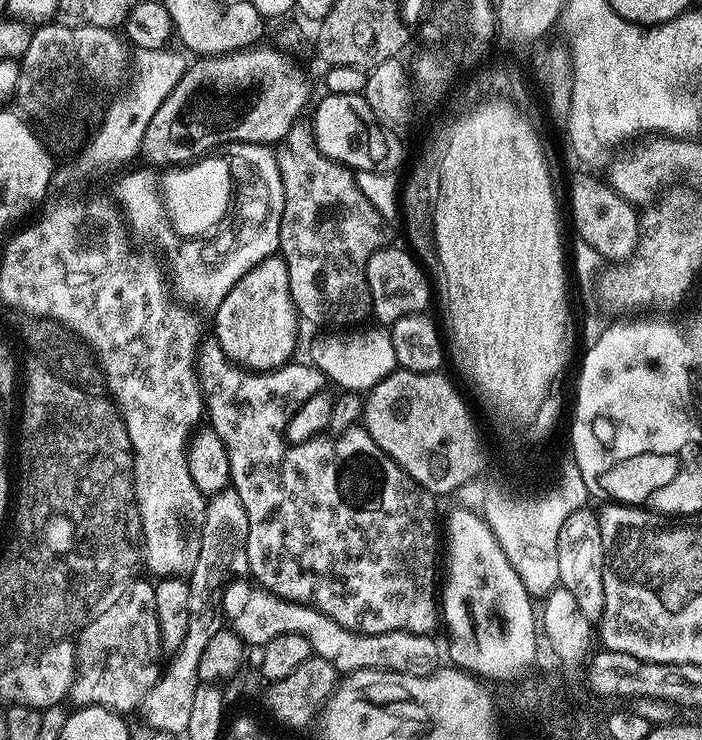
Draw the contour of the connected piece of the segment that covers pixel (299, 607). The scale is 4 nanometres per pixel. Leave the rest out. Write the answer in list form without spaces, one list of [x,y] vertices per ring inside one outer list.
[[[253,587],[253,592],[248,592],[244,596],[244,601],[240,604],[240,609],[236,612],[236,617],[232,620],[232,625],[230,625],[231,631],[234,632],[241,640],[244,641],[245,645],[252,646],[262,646],[266,642],[270,642],[272,638],[278,638],[280,634],[302,634],[306,638],[306,642],[310,642],[313,653],[317,656],[321,656],[324,659],[331,660],[335,664],[336,671],[340,674],[347,674],[349,672],[361,672],[362,670],[374,670],[375,672],[401,672],[407,676],[431,676],[441,667],[442,661],[440,661],[440,656],[442,660],[442,648],[432,641],[433,637],[431,635],[423,636],[422,634],[414,634],[413,632],[387,632],[386,634],[362,634],[361,632],[351,632],[346,630],[342,626],[338,626],[338,622],[334,622],[334,618],[330,618],[326,614],[322,614],[318,609],[313,608],[310,604],[299,604],[297,601],[290,601],[286,598],[278,597],[274,593],[270,593],[264,587]]]

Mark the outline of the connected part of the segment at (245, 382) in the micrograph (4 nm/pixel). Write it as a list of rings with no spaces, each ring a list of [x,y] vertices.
[[[210,342],[210,345],[207,343],[201,349],[198,370],[200,385],[204,389],[208,422],[225,444],[226,451],[232,448],[232,440],[236,440],[236,436],[240,436],[240,444],[244,444],[248,436],[264,436],[268,444],[286,442],[284,428],[293,417],[294,406],[300,407],[312,397],[321,395],[326,385],[326,377],[315,365],[296,363],[289,362],[272,371],[251,371],[229,360],[216,342]]]

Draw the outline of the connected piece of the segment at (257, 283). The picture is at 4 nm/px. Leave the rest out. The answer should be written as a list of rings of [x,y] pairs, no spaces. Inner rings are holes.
[[[283,255],[267,256],[258,266],[254,266],[234,286],[228,290],[226,298],[214,310],[216,326],[214,336],[256,336],[256,340],[264,340],[264,348],[280,348],[280,356],[287,356],[291,361],[296,352],[296,320],[298,313],[292,306],[290,294],[290,278]]]

